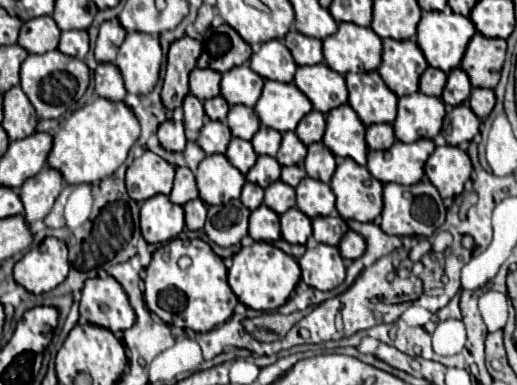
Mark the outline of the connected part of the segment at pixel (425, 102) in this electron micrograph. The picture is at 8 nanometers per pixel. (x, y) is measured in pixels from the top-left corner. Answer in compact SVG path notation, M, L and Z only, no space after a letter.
M420 91L398 99L398 115L392 123L396 139L414 143L418 139L434 139L444 121L446 109L442 99L424 95Z

